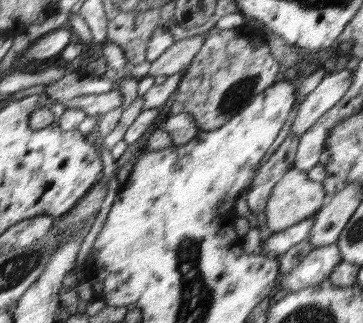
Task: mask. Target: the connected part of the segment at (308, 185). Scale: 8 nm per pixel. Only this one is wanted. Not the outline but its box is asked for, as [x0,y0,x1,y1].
[264,167,326,233]

